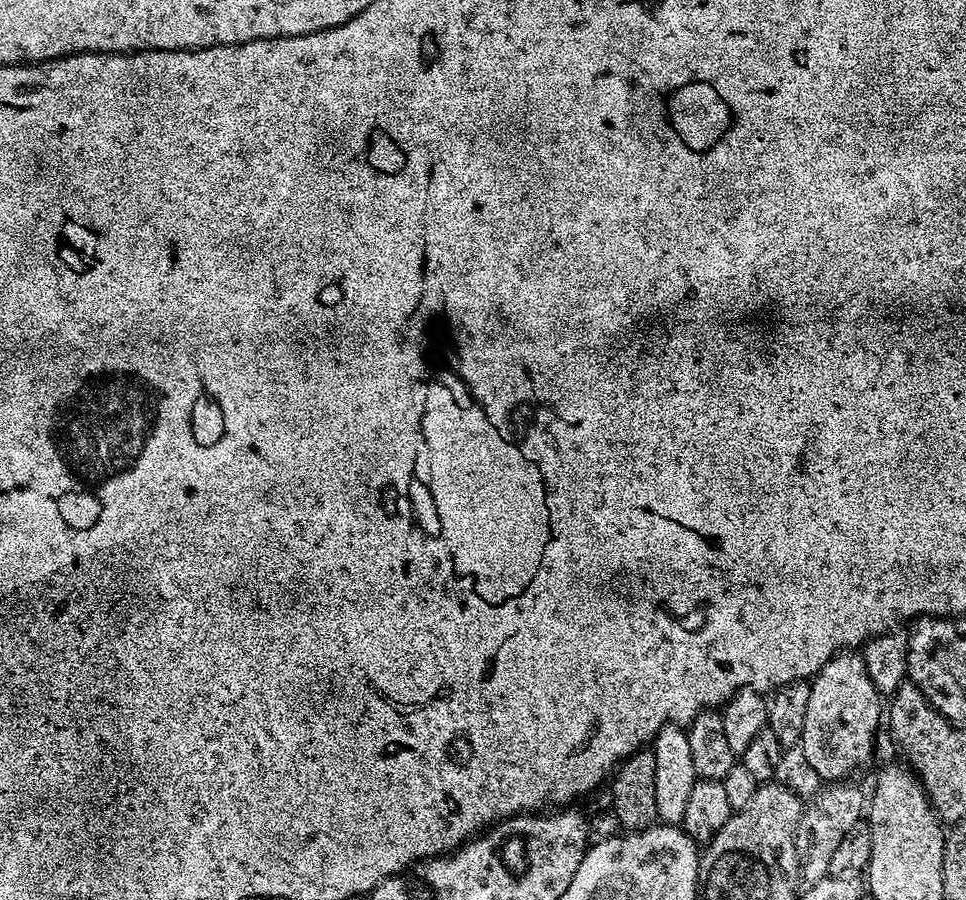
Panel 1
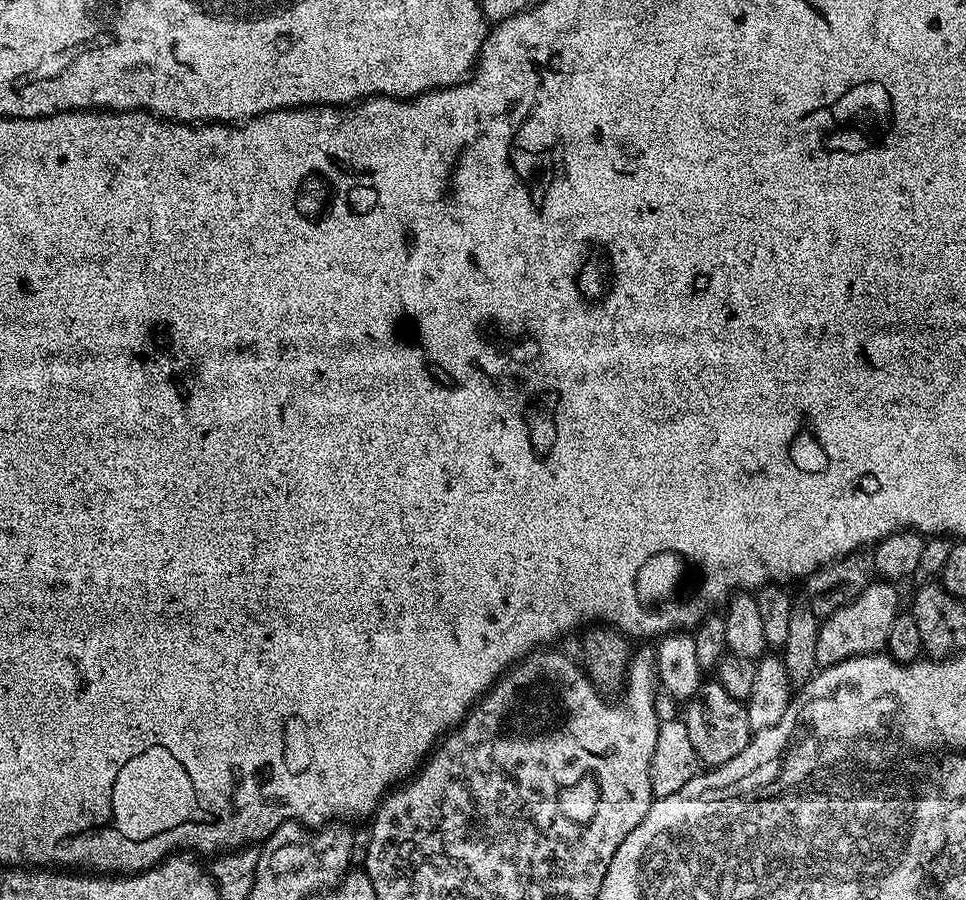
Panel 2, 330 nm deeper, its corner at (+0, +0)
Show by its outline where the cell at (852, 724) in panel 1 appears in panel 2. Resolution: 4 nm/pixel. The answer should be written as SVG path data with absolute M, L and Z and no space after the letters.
M877 579L870 583L846 606L834 610L829 616L823 617L820 633L818 634L818 658L817 665L827 666L848 660L852 656L866 656L876 654L887 645L890 638L890 626L894 626L894 618L902 610L900 596L896 593L897 585L887 580Z

